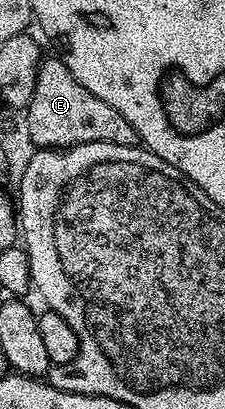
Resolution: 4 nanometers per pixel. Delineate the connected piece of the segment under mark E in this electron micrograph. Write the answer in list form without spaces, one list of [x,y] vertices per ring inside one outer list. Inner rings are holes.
[[[57,56],[42,57],[35,92],[27,107],[28,114],[29,138],[37,148],[66,151],[71,146],[88,142],[110,142],[120,146],[136,146],[139,142],[135,128],[123,120],[121,113],[111,108],[111,104],[99,100],[95,92],[87,92]]]

